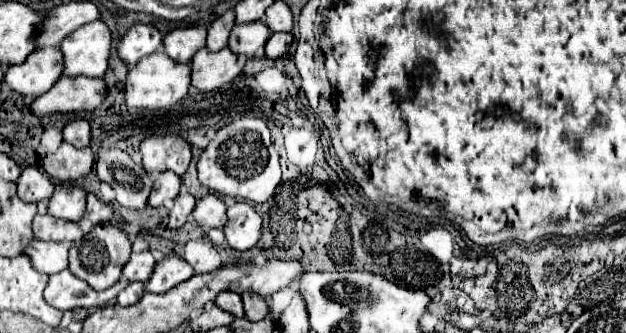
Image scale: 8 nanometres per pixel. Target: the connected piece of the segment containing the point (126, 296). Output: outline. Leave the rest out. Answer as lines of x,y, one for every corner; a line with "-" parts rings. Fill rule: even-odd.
135,281
131,285
127,285
119,295
117,295
117,303
127,307
127,305
135,305
139,301
139,297
143,295
143,283

